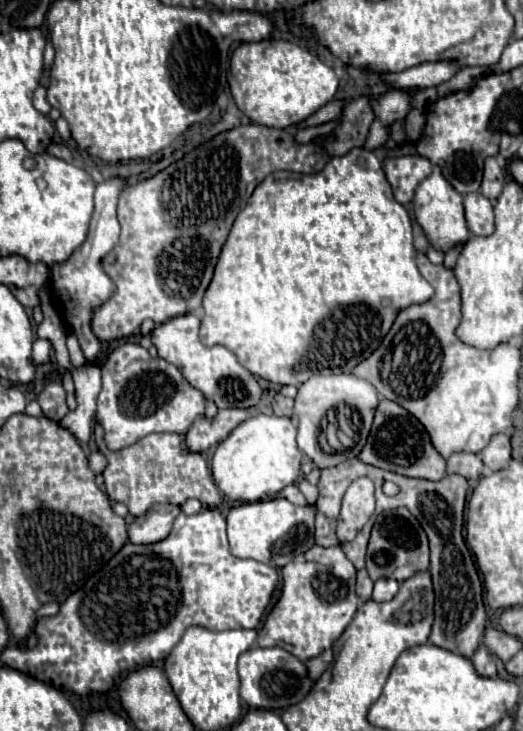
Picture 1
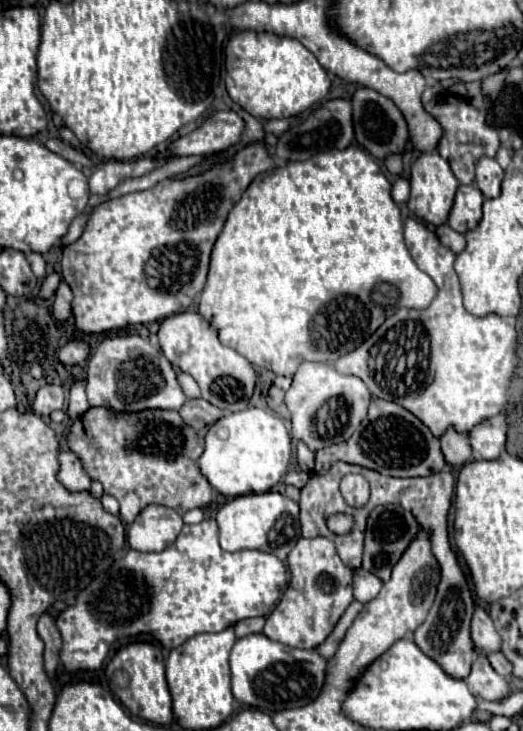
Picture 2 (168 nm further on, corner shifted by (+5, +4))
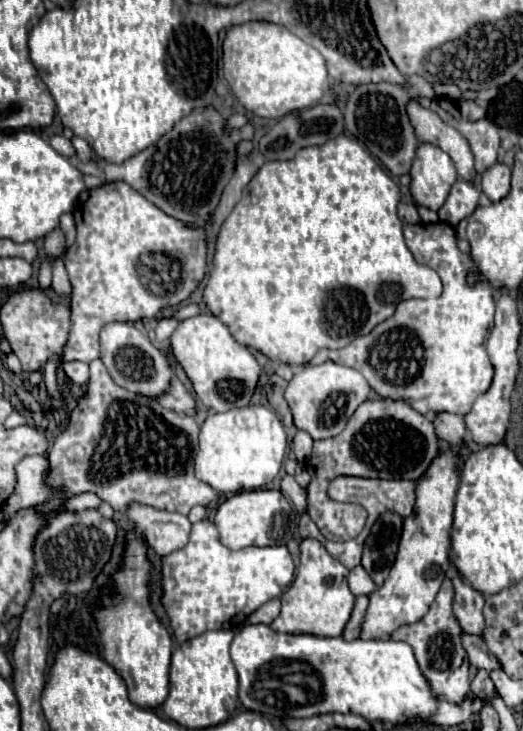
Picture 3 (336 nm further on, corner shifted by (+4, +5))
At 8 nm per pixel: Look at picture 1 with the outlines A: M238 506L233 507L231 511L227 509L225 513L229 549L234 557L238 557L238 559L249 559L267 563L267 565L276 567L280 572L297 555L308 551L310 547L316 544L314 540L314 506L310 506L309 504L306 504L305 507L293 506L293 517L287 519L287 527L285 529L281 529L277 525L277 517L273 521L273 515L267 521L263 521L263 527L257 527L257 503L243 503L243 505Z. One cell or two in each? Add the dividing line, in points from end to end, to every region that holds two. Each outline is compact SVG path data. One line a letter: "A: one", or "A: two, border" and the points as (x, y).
A: one

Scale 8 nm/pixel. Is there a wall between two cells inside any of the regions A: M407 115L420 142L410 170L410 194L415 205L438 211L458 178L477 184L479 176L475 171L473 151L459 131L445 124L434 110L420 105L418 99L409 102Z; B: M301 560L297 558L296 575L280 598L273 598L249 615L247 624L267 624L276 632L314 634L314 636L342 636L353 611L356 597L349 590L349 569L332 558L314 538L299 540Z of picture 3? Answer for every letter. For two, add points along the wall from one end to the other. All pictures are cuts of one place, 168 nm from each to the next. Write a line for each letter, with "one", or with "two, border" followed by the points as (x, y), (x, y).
A: two, border (420, 142), (429, 141), (440, 147), (452, 160), (459, 177)
B: two, border (280, 598), (281, 606), (279, 612), (270, 622), (270, 625)

